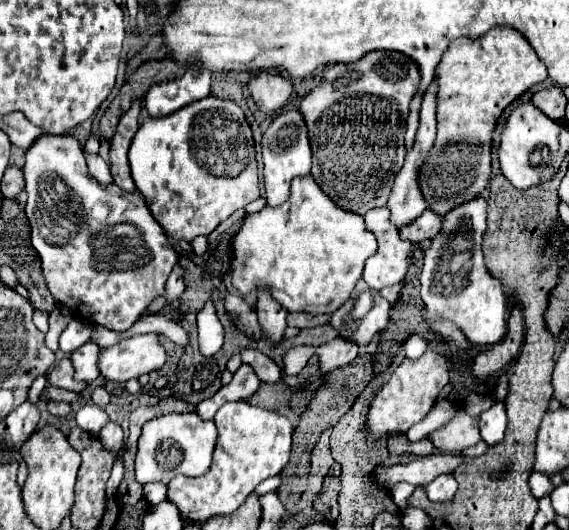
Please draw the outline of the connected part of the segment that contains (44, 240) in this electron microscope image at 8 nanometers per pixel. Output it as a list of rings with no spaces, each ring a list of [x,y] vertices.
[[[44,133],[26,151],[24,179],[28,201],[24,211],[30,221],[32,245],[42,259],[46,285],[58,303],[68,307],[80,319],[98,323],[112,331],[126,331],[138,321],[146,307],[164,293],[164,283],[178,261],[178,253],[170,245],[164,229],[148,211],[146,201],[138,191],[128,193],[120,189],[120,211],[106,211],[116,199],[116,185],[102,187],[96,179],[92,179],[84,153],[72,145],[82,143],[74,135]]]

